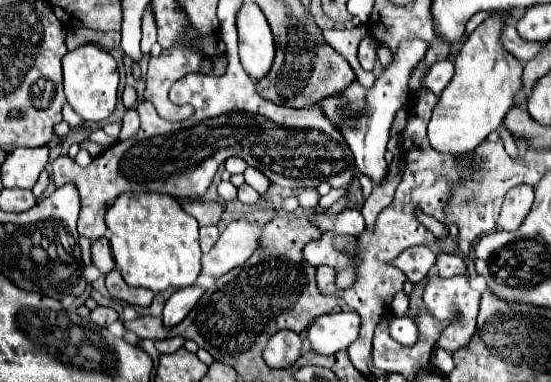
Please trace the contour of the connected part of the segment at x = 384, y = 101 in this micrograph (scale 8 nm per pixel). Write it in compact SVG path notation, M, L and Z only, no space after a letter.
M408 40L402 42L394 62L382 70L380 78L374 82L374 88L368 92L364 90L358 82L354 82L352 86L348 86L340 96L322 100L318 106L326 112L326 116L342 130L350 150L354 152L354 160L356 166L362 174L370 176L372 182L380 184L386 176L388 176L388 162L384 160L384 152L386 152L386 144L390 138L390 124L396 116L396 112L404 106L404 102L408 100L408 76L412 72L412 68L424 58L424 52L428 48L428 42L422 40Z

